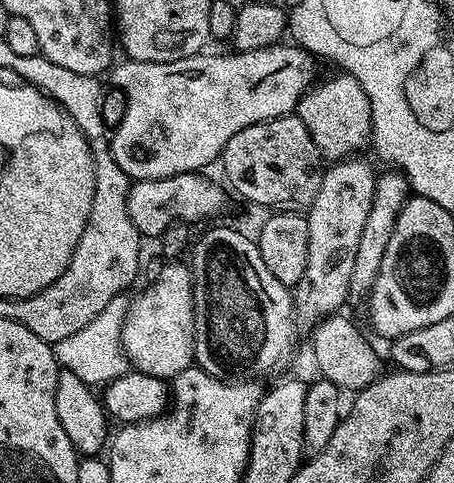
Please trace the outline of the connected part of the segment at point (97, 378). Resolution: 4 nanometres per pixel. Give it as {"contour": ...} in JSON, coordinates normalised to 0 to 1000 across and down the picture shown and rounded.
{"contour":[[[275,611],[247,617],[247,625],[238,625],[238,634],[229,634],[229,642],[220,642],[220,650],[185,675],[185,683],[167,683],[167,692],[123,708],[115,718],[130,764],[167,774],[167,783],[185,783],[185,791],[200,799],[244,795],[275,770],[289,768],[289,749],[269,714],[269,677],[284,638],[286,621]]]}

